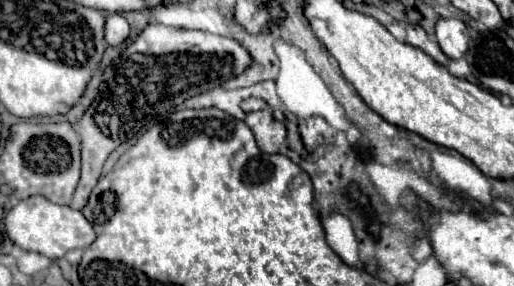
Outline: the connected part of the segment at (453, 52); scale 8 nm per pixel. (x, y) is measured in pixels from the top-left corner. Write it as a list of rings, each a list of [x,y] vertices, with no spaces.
[[[439,18],[435,24],[435,36],[439,48],[453,60],[463,58],[469,44],[469,32],[459,18]]]

